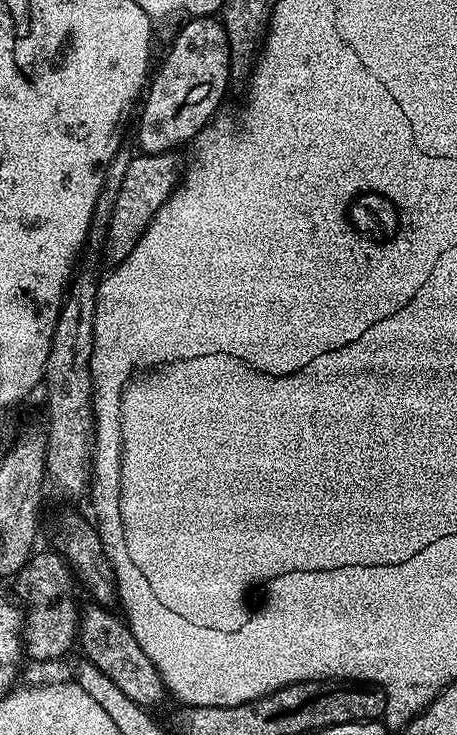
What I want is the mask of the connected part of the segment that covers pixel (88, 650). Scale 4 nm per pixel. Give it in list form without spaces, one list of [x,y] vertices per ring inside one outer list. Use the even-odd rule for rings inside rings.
[[[91,606],[79,613],[80,630],[78,648],[85,652],[86,660],[102,670],[114,685],[118,686],[127,698],[147,710],[155,710],[166,697],[164,680],[158,674],[154,662],[146,658],[142,646],[134,638],[132,629],[115,611],[99,606]]]

